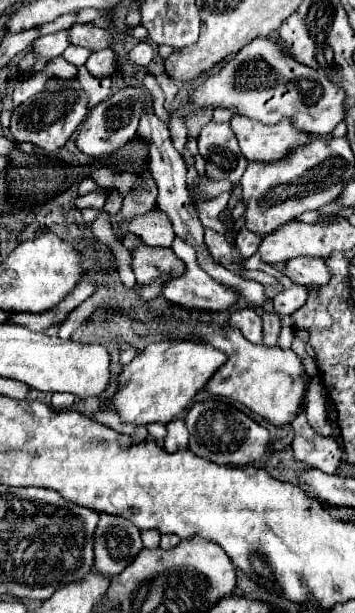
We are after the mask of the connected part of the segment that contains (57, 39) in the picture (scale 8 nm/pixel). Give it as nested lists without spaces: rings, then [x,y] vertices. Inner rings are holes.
[[[57,31],[51,35],[43,35],[31,43],[31,51],[37,55],[37,61],[33,63],[31,71],[41,71],[47,61],[63,55],[63,51],[69,47],[67,31]]]

